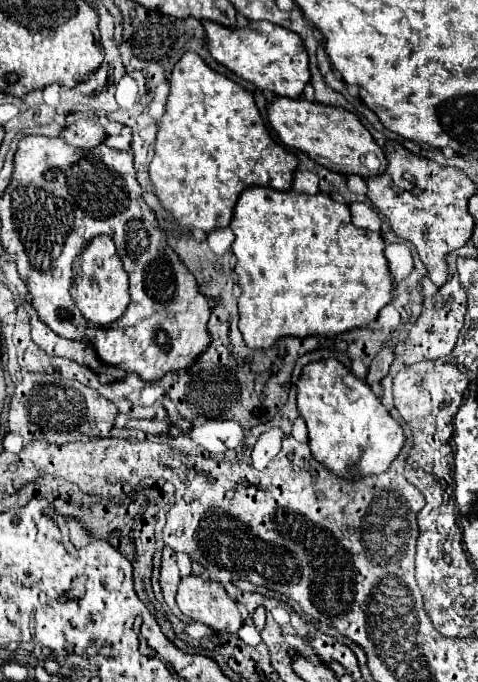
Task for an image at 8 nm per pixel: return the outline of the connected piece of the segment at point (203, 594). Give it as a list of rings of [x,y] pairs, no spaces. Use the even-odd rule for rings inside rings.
[[[195,574],[181,578],[177,606],[191,620],[211,626],[217,632],[235,634],[243,624],[237,602],[229,598],[225,588],[219,582],[203,580]]]

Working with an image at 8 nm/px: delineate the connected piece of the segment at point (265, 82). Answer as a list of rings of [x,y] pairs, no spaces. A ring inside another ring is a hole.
[[[207,20],[207,22],[203,22],[203,28],[207,34],[207,46],[209,46],[211,56],[219,64],[229,68],[233,74],[255,84],[259,90],[271,90],[277,96],[287,96],[287,98],[303,96],[303,88],[309,84],[311,74],[309,74],[309,60],[307,60],[305,46],[297,34],[291,34],[287,28],[281,28],[271,22],[251,22],[249,28],[243,30],[243,28],[225,28],[225,26],[219,26],[219,24]]]

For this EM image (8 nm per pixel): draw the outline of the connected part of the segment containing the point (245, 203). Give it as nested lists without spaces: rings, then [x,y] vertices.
[[[249,186],[241,192],[239,202],[235,204],[233,210],[233,220],[231,220],[231,230],[235,232],[235,242],[231,246],[233,254],[237,256],[237,264],[235,264],[235,272],[239,276],[239,286],[241,286],[241,296],[239,296],[239,330],[243,334],[243,340],[249,348],[267,348],[273,346],[273,342],[279,336],[313,336],[313,334],[323,334],[323,336],[335,336],[341,332],[347,332],[351,328],[363,328],[369,322],[373,322],[377,318],[377,314],[381,312],[381,308],[389,302],[389,290],[393,286],[393,278],[389,272],[389,262],[383,254],[385,250],[385,240],[381,238],[379,232],[371,232],[371,230],[363,230],[363,228],[355,228],[351,224],[351,212],[347,204],[335,202],[331,196],[327,194],[299,194],[295,190],[287,190],[287,192],[279,192],[275,188],[267,188],[267,186]]]

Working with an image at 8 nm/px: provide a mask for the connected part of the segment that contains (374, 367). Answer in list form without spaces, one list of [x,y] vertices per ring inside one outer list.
[[[383,346],[375,354],[375,358],[373,358],[371,366],[369,366],[369,372],[367,372],[367,384],[369,386],[373,386],[375,382],[381,382],[381,378],[387,376],[391,360],[393,360],[393,348],[391,346]]]

